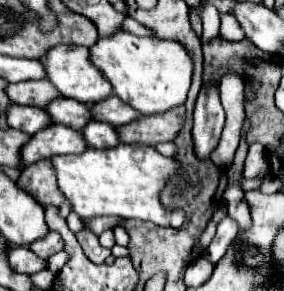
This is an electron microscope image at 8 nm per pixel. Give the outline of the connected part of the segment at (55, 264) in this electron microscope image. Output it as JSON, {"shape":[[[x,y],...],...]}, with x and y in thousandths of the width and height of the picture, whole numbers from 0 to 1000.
{"shape":[[[211,863],[211,869],[197,869],[197,876],[183,876],[176,890],[169,890],[169,924],[197,945],[218,918],[225,918],[225,904],[239,897],[239,869],[225,869],[225,863]]]}

